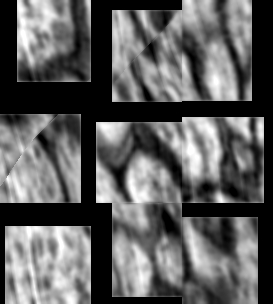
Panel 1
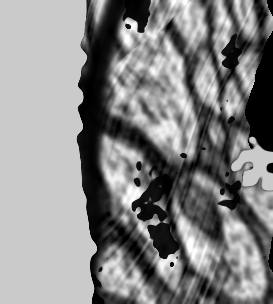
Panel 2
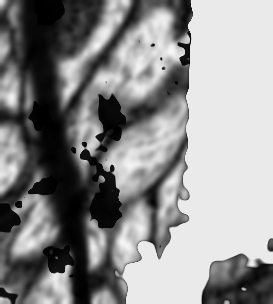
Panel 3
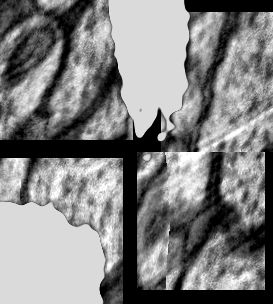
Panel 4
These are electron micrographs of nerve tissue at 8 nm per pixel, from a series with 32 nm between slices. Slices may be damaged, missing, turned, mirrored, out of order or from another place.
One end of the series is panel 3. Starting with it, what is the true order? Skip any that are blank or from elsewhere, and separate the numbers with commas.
3, 1, 2, 4

